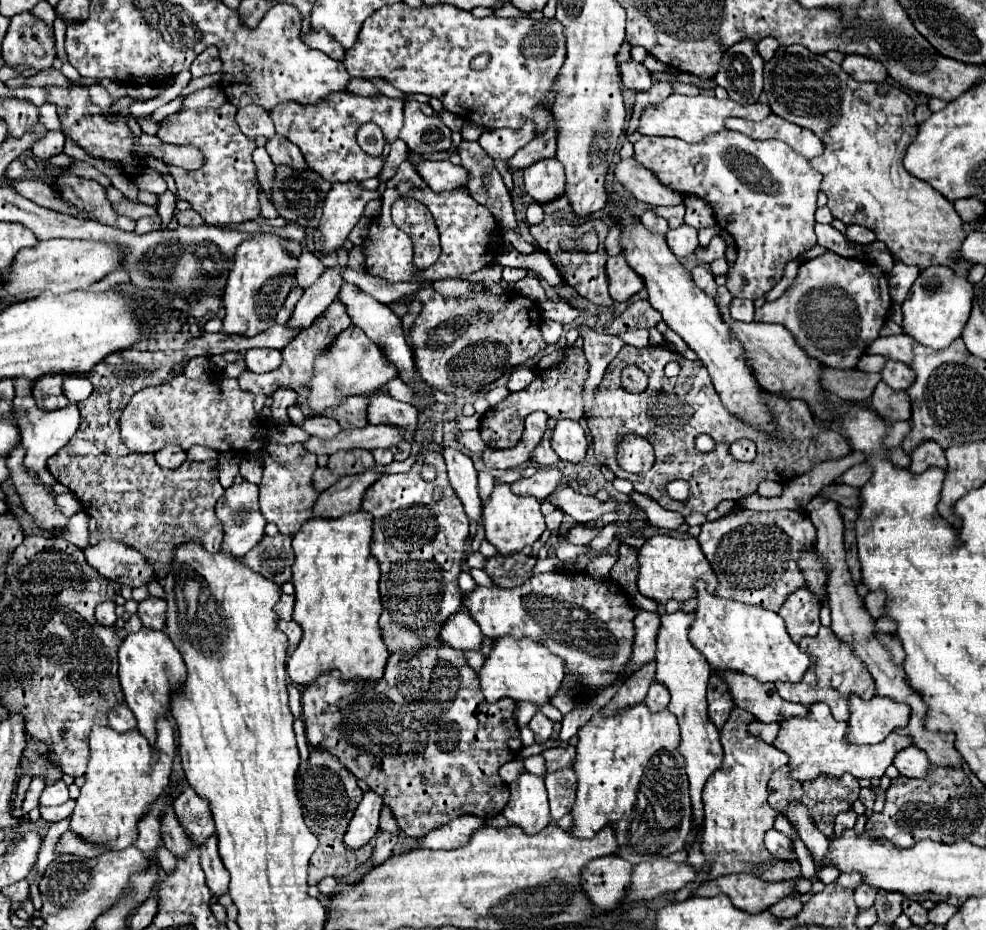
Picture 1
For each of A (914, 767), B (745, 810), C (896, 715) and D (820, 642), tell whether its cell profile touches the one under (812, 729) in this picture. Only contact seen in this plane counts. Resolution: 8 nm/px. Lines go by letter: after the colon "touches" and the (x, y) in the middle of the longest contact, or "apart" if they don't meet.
A: touches (900, 751)
B: touches (782, 751)
C: touches (863, 744)
D: touches (829, 709)

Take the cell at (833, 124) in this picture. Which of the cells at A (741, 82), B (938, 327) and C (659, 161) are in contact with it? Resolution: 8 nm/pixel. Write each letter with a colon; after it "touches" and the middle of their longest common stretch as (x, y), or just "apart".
A: touches (763, 76)
B: touches (947, 267)
C: touches (819, 173)

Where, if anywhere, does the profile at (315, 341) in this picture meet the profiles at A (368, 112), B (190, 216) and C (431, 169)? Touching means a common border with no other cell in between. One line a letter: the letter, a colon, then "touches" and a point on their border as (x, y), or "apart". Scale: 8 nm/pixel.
A: apart
B: apart
C: apart

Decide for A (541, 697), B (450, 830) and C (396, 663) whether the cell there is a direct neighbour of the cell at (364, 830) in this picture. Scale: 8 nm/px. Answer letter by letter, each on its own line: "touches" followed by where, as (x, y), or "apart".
A: apart
B: apart
C: touches (378, 794)

